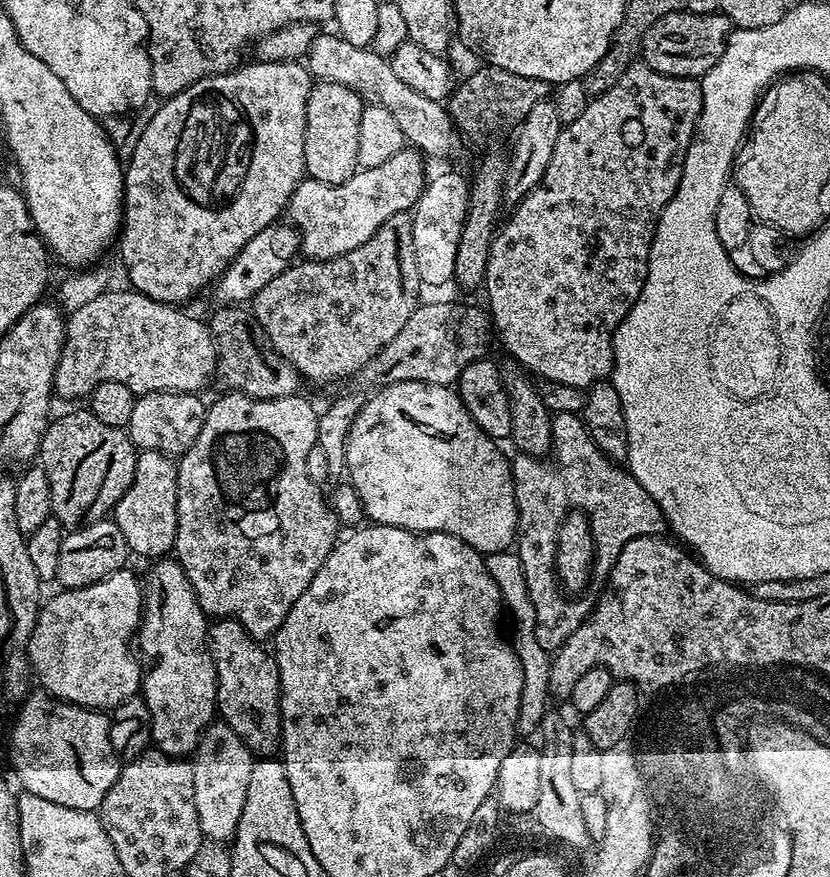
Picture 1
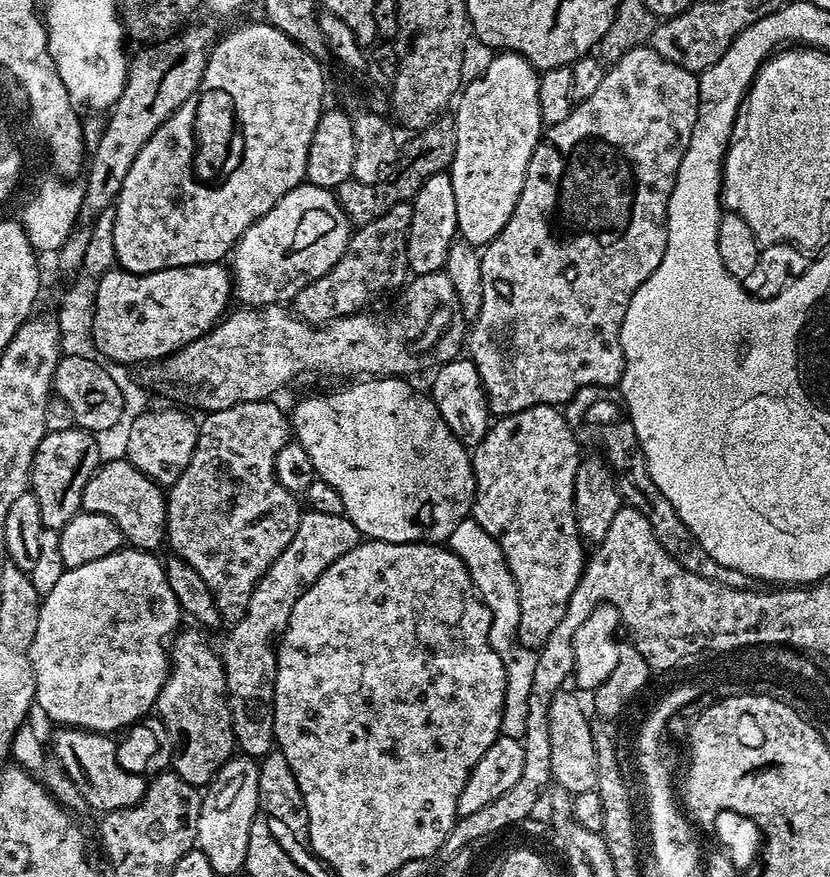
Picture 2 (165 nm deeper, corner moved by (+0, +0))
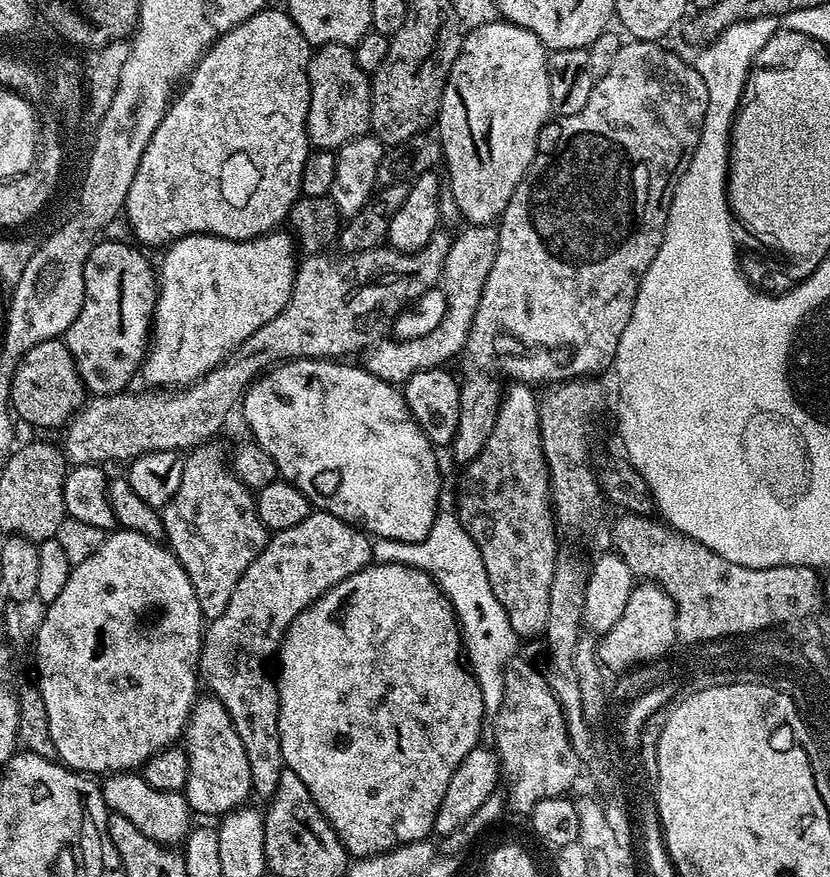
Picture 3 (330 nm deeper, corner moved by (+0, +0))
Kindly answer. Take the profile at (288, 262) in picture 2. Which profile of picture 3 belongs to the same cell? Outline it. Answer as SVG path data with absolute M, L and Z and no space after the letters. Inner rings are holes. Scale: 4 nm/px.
M273 230L265 236L256 236L252 240L223 240L217 236L183 236L180 240L174 240L163 249L164 257L158 260L158 291L156 293L156 310L154 313L154 335L151 337L143 364L140 365L139 379L144 379L145 385L156 390L179 390L187 388L201 380L210 370L223 364L233 352L238 351L266 322L270 322L286 306L286 302L292 293L292 287L296 281L296 270L298 267L298 245L291 235L284 230Z

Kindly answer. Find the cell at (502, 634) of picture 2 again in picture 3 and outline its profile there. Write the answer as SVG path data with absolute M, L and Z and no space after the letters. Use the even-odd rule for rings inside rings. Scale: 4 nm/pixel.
M437 511L430 534L418 542L373 539L372 559L378 564L405 564L422 570L442 589L456 612L462 648L482 690L485 713L496 718L500 715L504 694L504 668L517 655L518 637L510 626L510 618L506 618L506 610L502 610L502 602L498 602L494 590L490 590L490 578L486 578L486 566L482 566L482 554L474 538L470 538L455 511L444 511Z

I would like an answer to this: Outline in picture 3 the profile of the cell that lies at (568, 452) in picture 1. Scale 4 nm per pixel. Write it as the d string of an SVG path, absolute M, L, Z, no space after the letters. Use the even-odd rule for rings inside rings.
M512 382L507 385L500 401L494 430L490 434L486 446L478 454L478 458L470 461L463 469L464 481L460 484L460 508L458 507L458 515L464 524L464 529L468 531L470 538L474 538L474 542L482 554L482 566L486 566L486 578L490 578L490 590L494 590L494 598L498 598L498 602L502 602L502 610L506 610L506 618L510 618L510 626L518 638L524 638L524 636L540 638L544 635L546 618L550 618L550 582L554 582L554 566L558 555L558 547L556 548L558 525L552 511L552 487L548 481L548 463L544 457L542 438L540 437L540 406L537 393L532 392L535 391L527 384Z

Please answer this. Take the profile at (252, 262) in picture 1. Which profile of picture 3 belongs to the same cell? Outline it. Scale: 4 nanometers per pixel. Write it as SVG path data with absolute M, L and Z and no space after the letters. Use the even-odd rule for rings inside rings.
M102 240L93 243L86 258L82 310L62 336L85 389L93 388L97 397L125 391L132 376L134 380L139 373L150 343L158 291L153 261L151 264L139 247L131 248L120 240Z

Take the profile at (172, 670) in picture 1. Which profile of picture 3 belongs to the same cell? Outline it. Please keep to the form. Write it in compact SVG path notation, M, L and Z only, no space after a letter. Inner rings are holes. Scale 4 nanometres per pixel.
M211 694L201 695L192 705L192 713L188 716L186 729L186 751L188 754L188 782L182 789L182 795L193 813L201 812L204 816L223 817L236 811L245 803L247 796L253 795L250 762L246 758L246 746L242 746L242 738L238 738L238 730L234 730L234 722L222 706L222 702Z

